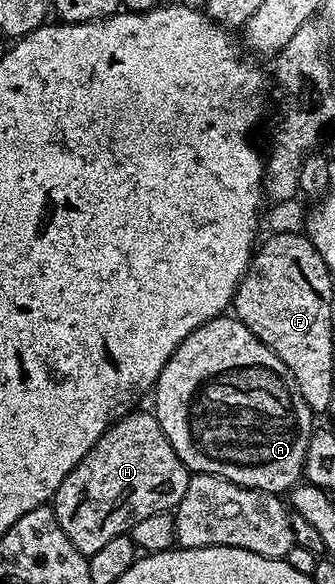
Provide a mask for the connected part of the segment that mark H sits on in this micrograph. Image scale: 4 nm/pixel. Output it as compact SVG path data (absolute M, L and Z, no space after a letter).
M149 410L129 411L111 423L100 441L84 453L76 469L64 477L52 500L56 521L64 529L64 537L89 557L112 537L127 534L136 521L144 521L152 513L173 512L184 497L184 489L188 489L191 474L164 437L157 417Z

